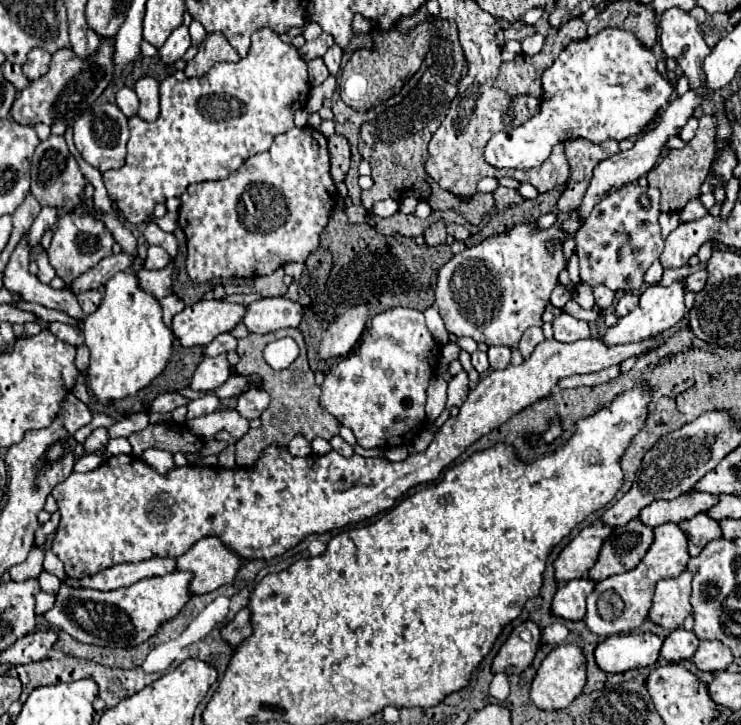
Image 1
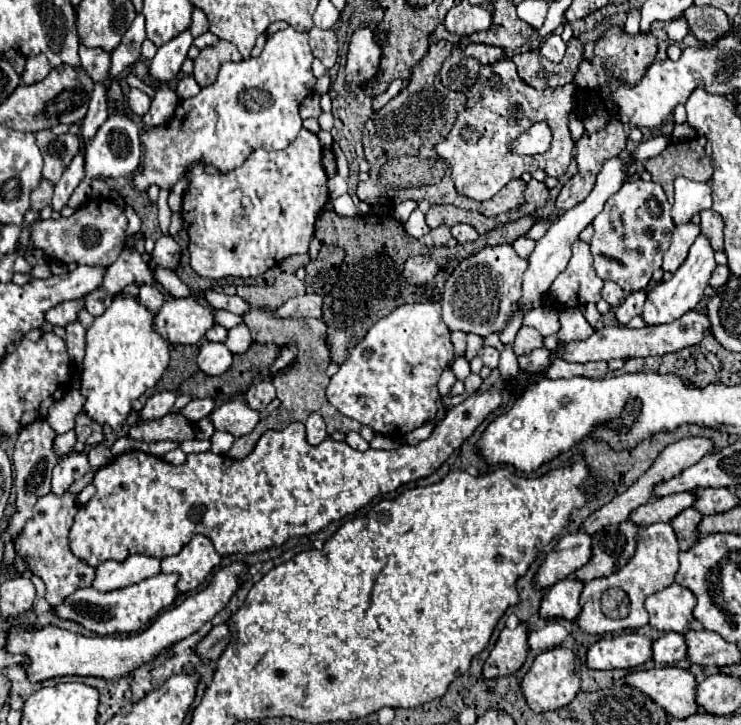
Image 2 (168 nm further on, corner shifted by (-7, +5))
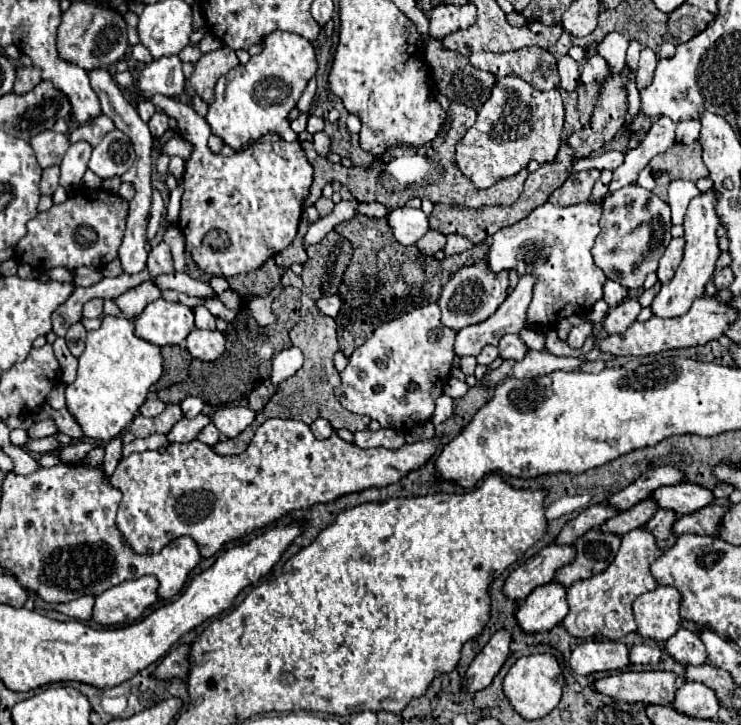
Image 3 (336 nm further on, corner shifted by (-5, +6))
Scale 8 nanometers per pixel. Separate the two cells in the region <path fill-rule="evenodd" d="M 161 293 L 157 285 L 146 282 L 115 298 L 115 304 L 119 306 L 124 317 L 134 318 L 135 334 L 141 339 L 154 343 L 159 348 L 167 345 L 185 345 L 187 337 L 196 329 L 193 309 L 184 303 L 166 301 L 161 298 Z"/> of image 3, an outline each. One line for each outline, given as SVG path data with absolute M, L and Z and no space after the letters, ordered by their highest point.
M152 282L138 285L137 288L129 289L115 298L115 304L119 306L121 314L127 318L138 317L143 313L149 303L162 297L161 290Z
M163 298L149 303L141 315L134 317L134 323L135 334L159 348L185 345L187 337L196 329L191 307Z

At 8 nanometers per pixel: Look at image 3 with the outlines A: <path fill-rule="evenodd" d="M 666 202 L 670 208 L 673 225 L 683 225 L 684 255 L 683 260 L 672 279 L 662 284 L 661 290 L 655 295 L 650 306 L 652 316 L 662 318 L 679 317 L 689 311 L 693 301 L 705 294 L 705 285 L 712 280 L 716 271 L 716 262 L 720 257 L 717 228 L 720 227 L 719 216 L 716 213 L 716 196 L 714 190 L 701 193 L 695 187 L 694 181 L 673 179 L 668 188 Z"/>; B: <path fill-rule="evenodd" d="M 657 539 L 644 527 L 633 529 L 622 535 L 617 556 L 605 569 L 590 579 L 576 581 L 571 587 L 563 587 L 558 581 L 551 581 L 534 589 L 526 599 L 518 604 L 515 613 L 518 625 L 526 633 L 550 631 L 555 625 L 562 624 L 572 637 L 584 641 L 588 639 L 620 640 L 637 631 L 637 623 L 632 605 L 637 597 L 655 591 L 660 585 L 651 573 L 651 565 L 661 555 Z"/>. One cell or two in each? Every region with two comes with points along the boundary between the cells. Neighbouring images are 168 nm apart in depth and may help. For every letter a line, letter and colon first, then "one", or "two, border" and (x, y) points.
A: two, border (702, 194), (696, 196), (688, 204), (682, 223)
B: two, border (566, 588), (568, 613), (562, 619), (562, 623)

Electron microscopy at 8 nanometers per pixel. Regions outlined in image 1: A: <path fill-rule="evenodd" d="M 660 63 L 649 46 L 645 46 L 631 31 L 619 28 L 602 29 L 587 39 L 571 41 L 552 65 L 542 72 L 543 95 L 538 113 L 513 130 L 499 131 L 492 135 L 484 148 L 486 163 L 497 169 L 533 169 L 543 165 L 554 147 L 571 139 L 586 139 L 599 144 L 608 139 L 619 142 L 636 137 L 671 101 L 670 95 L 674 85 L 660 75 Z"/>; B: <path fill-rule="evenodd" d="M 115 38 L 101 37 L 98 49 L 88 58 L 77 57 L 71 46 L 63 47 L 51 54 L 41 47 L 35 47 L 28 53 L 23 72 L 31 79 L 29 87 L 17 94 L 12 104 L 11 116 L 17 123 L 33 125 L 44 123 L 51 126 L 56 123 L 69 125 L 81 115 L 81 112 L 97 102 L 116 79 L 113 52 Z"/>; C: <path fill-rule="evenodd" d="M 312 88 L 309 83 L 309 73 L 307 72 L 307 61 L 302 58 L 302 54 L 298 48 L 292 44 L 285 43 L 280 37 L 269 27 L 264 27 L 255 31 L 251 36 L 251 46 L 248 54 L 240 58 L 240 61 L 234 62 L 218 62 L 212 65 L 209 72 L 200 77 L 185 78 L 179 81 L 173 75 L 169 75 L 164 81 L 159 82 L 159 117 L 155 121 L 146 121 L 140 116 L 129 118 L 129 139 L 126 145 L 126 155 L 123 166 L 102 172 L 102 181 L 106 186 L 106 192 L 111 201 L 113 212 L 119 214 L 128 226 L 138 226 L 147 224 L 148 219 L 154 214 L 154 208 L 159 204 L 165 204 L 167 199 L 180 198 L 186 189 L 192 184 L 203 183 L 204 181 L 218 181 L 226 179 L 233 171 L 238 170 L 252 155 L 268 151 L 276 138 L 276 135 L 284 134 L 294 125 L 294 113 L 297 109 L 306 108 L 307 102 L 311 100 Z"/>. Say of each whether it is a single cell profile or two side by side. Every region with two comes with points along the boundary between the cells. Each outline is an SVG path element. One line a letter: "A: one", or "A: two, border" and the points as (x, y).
A: one
B: two, border (52, 54), (48, 69), (39, 77), (31, 80)
C: one

